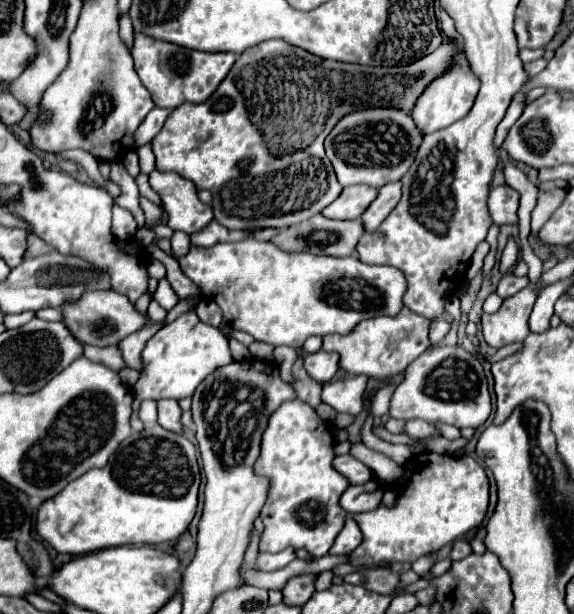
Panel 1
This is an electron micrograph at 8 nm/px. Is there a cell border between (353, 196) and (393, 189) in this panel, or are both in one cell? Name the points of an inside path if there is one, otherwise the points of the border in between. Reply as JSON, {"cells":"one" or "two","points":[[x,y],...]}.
{"cells":"two","points":[[359,220],[364,211],[368,209],[372,201],[378,196],[378,190]]}

